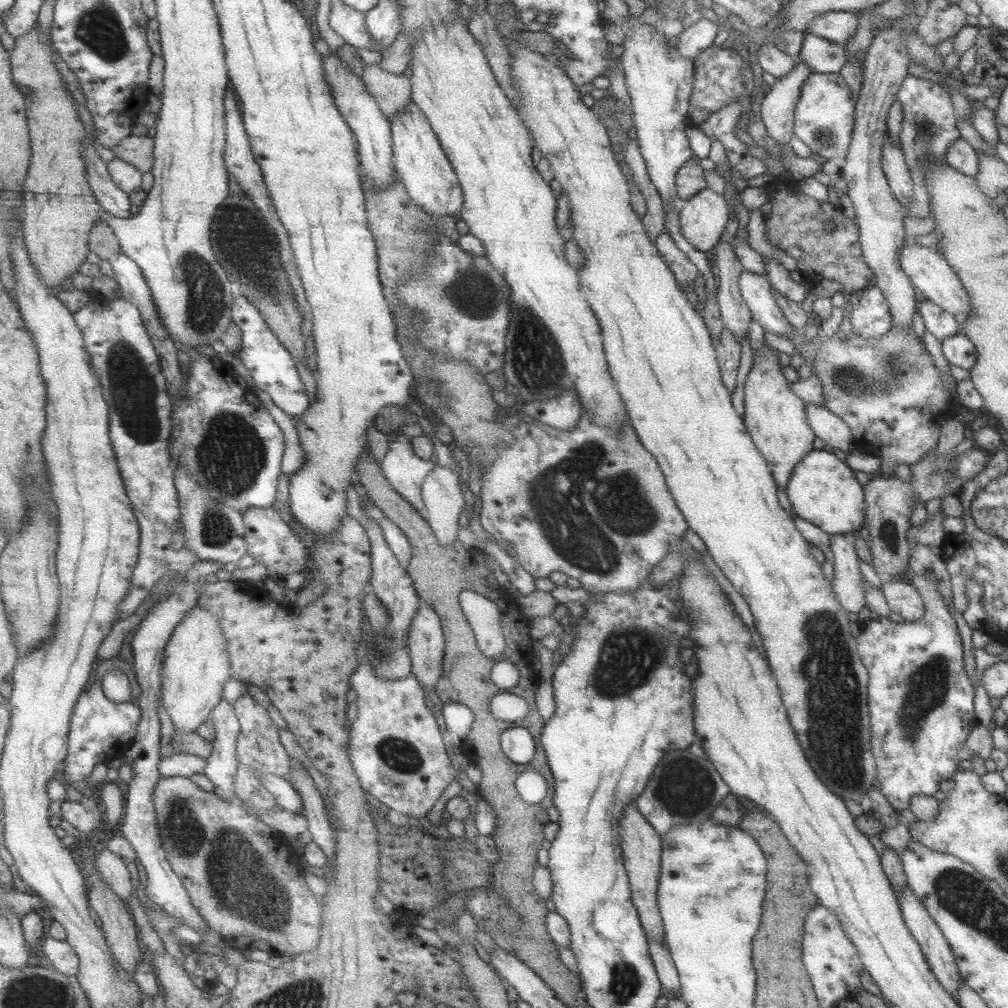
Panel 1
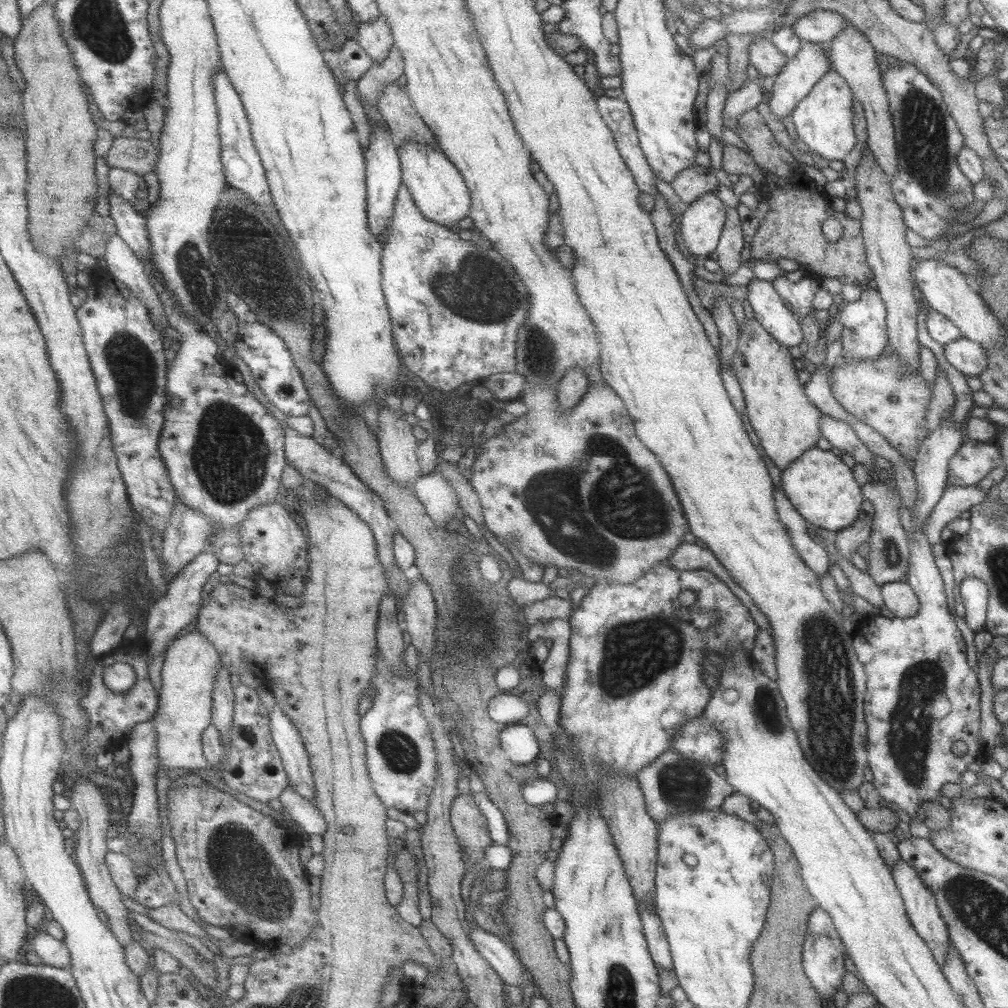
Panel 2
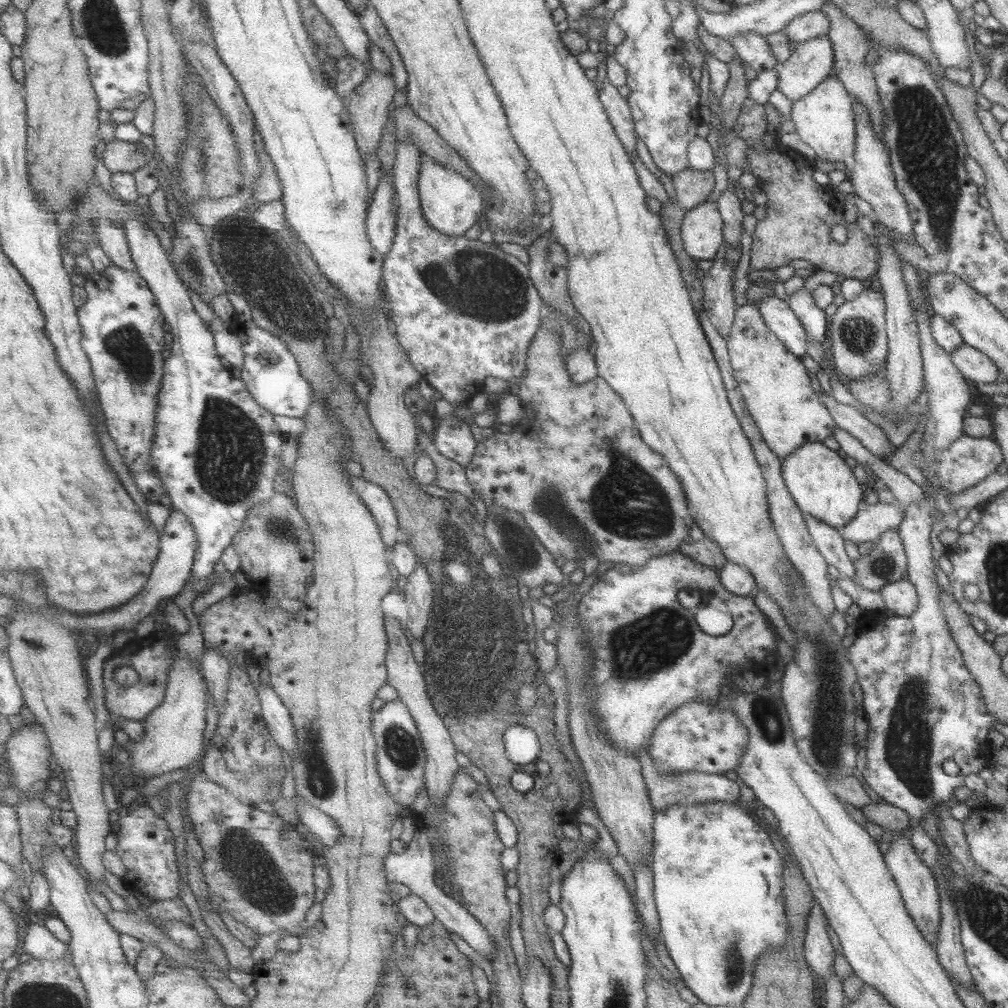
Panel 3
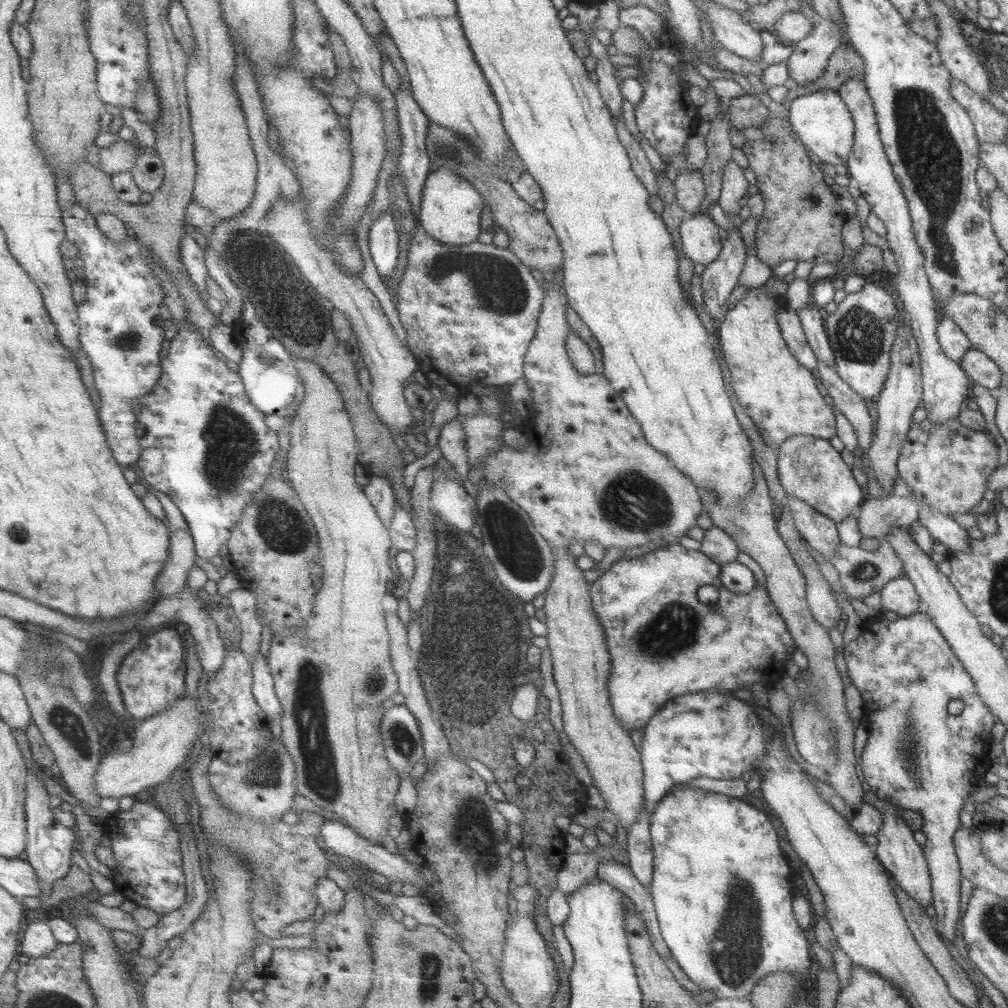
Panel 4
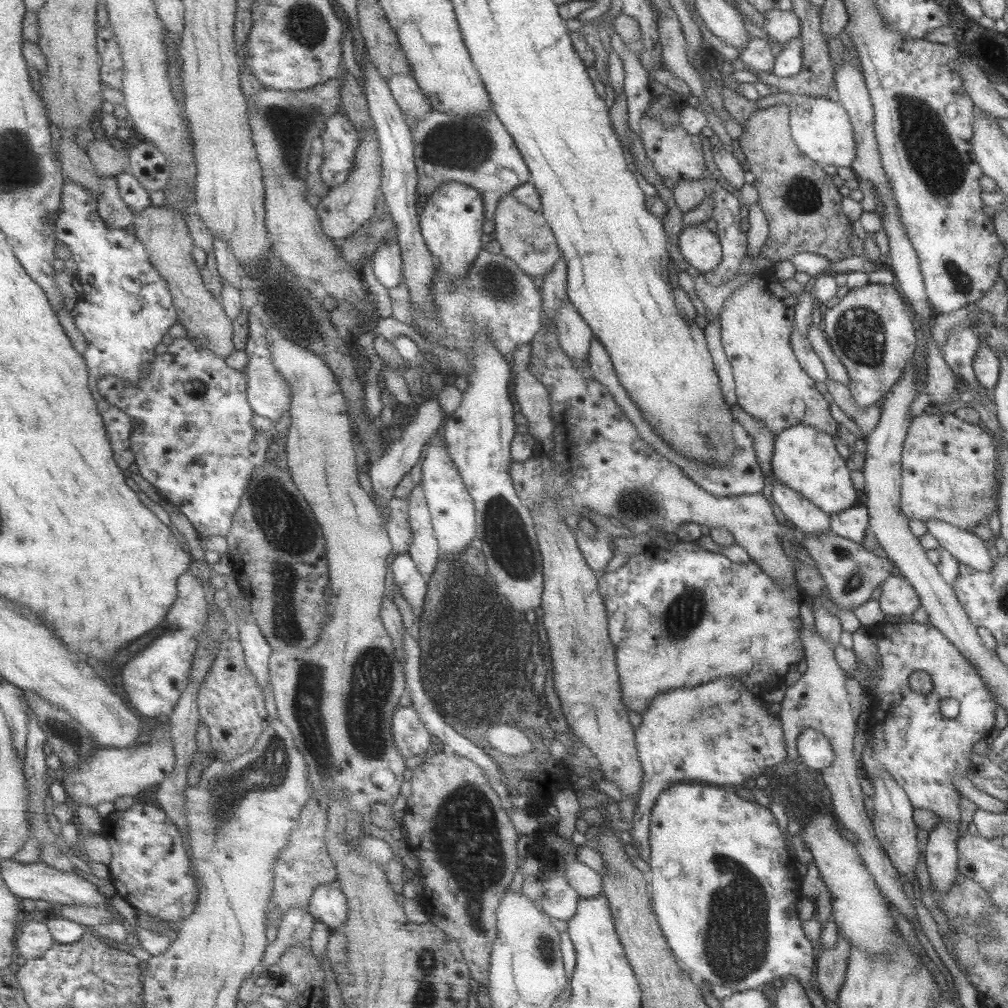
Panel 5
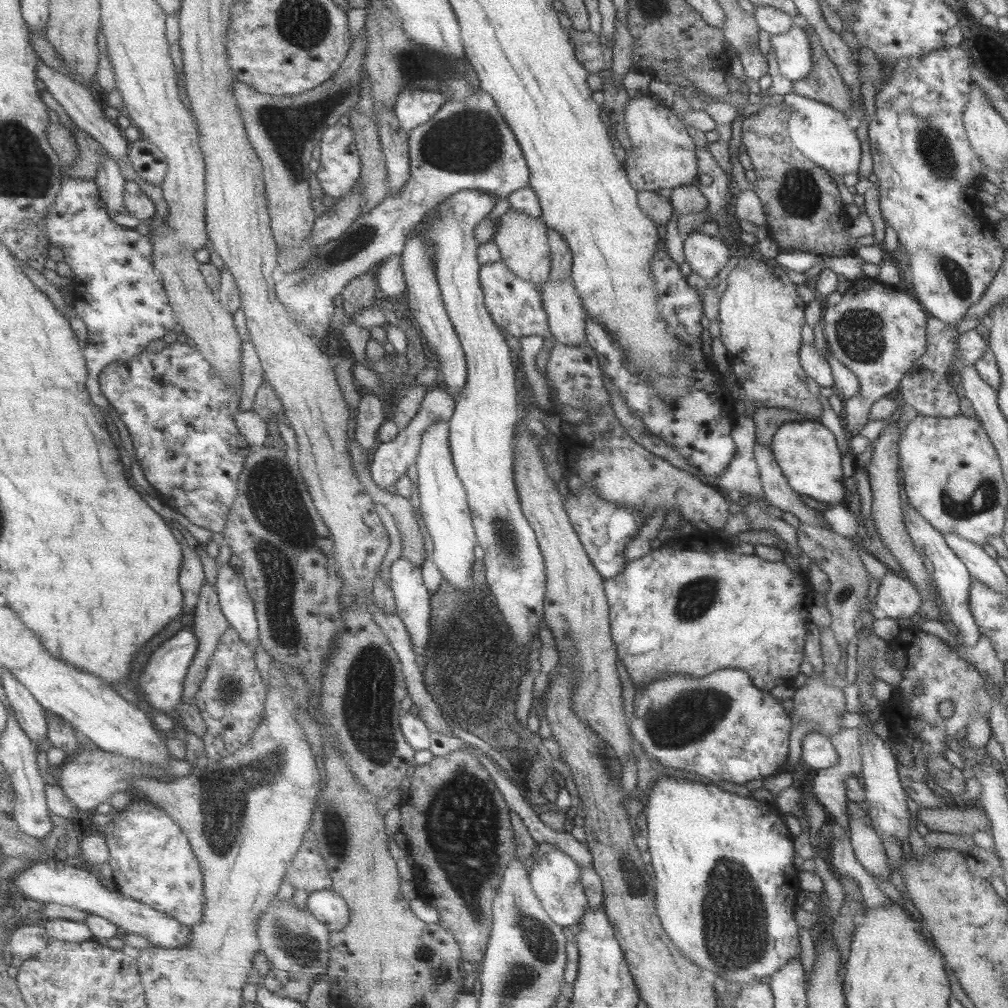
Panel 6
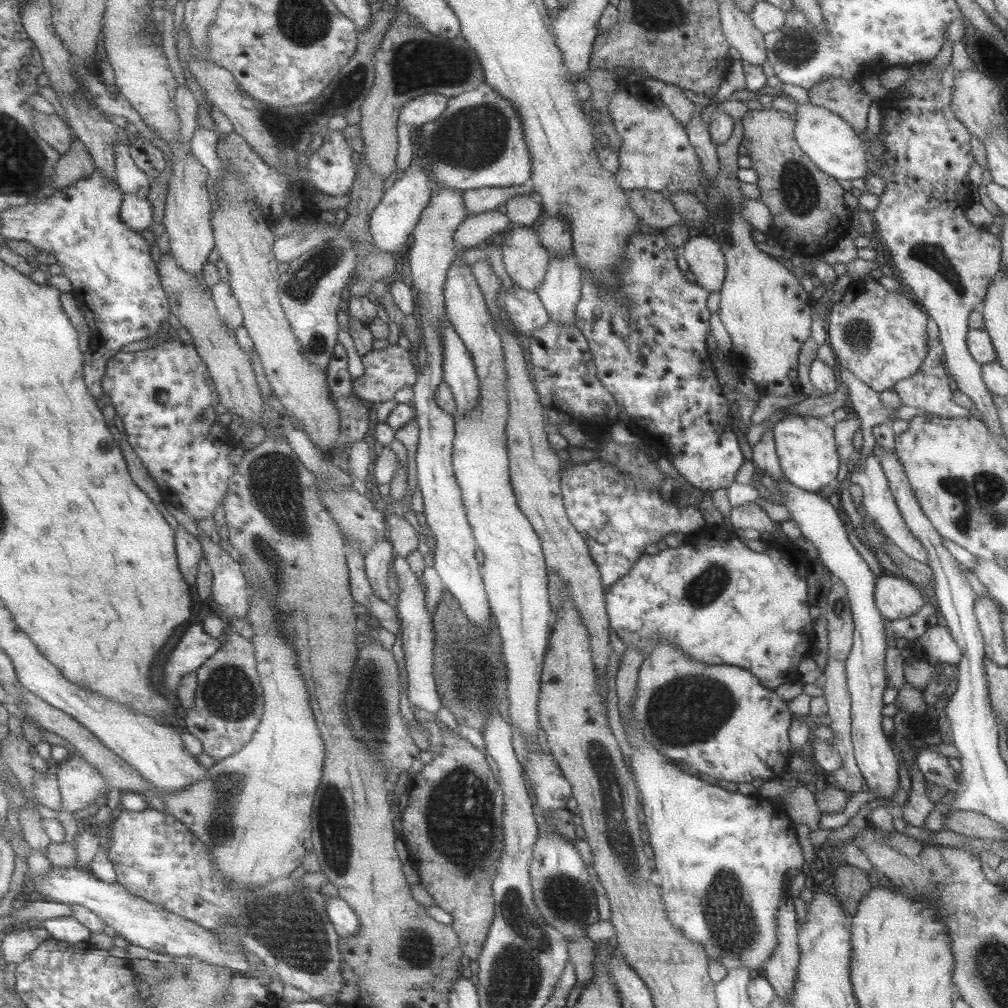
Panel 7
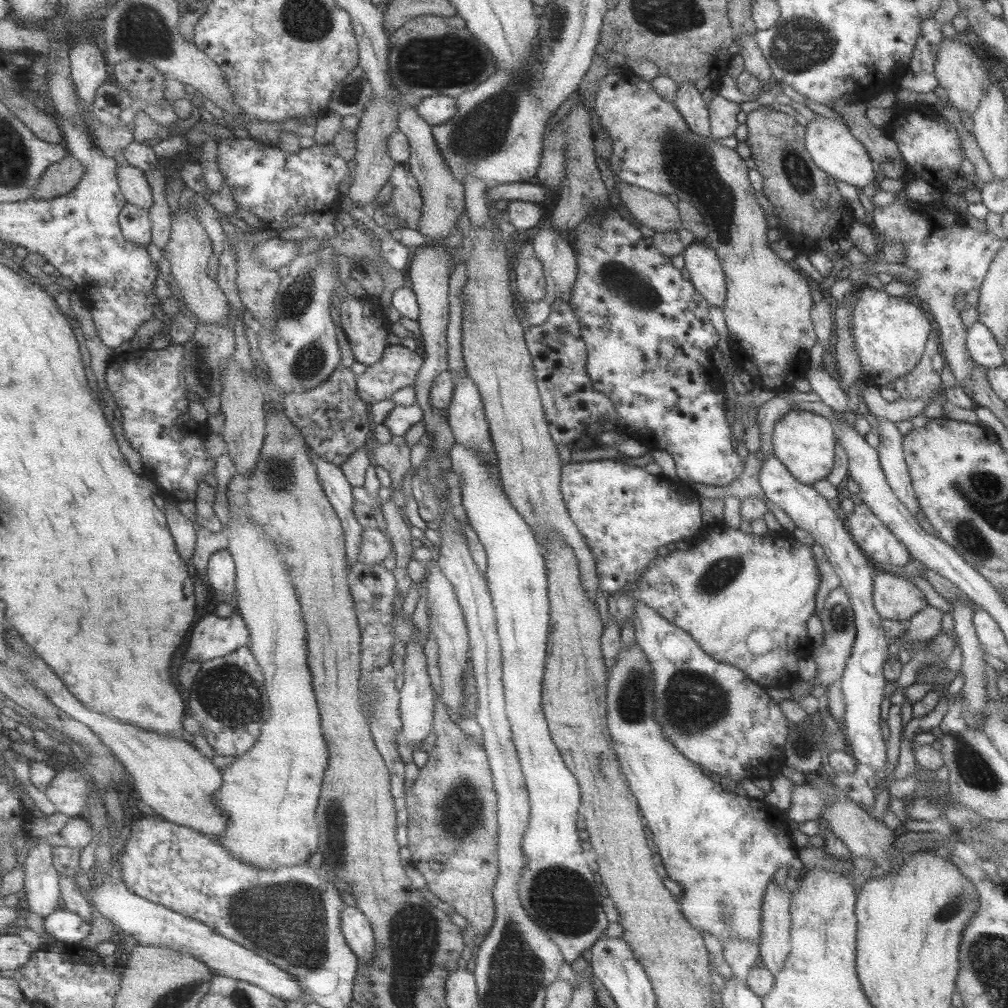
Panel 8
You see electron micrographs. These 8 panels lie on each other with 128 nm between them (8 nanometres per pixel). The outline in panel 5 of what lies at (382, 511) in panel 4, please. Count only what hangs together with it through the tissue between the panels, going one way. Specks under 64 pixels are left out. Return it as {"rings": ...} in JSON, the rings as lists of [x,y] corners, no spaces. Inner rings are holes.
{"rings":[[[429,399],[423,403],[418,403],[418,409],[413,420],[403,430],[403,435],[397,441],[391,441],[388,451],[383,457],[372,461],[369,476],[372,480],[372,498],[375,500],[377,507],[389,510],[389,503],[395,498],[395,488],[399,482],[409,474],[411,468],[415,468],[423,456],[423,446],[429,443],[439,427],[447,421],[448,416],[441,408],[438,399]]]}

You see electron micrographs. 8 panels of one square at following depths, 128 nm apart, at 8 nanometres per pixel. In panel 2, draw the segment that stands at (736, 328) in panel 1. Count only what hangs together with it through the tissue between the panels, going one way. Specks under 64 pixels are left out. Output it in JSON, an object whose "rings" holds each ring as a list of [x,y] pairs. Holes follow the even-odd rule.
{"rings":[[[727,207],[726,219],[714,250],[717,255],[718,268],[726,276],[733,274],[742,264],[739,259],[743,247],[743,237],[737,209]]]}

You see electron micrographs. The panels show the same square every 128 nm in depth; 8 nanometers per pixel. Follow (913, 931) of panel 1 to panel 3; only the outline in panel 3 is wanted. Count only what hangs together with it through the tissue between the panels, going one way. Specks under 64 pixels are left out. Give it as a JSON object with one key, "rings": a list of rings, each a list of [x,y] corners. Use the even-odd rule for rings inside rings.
{"rings":[[[896,837],[895,841],[887,844],[883,848],[882,857],[899,889],[907,914],[915,923],[917,931],[923,936],[925,942],[934,947],[940,921],[940,896],[935,877],[929,868],[917,858],[907,837]]]}

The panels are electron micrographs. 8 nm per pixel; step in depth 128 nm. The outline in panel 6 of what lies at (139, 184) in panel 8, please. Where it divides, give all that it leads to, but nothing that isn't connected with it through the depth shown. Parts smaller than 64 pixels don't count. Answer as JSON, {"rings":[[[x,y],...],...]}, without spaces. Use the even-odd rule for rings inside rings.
{"rings":[[[43,59],[40,60],[36,68],[36,74],[37,78],[45,84],[46,90],[63,107],[75,126],[96,138],[106,148],[111,157],[115,159],[129,158],[131,142],[125,137],[123,129],[105,116],[104,107],[99,106],[89,87],[77,82],[69,74],[49,66]]]}

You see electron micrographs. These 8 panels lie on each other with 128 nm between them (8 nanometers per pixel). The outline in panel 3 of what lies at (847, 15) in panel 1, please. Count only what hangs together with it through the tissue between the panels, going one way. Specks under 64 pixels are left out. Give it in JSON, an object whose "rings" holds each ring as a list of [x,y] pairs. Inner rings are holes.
{"rings":[[[821,10],[795,16],[783,29],[793,44],[813,39],[819,34],[827,34],[828,31],[829,20]]]}

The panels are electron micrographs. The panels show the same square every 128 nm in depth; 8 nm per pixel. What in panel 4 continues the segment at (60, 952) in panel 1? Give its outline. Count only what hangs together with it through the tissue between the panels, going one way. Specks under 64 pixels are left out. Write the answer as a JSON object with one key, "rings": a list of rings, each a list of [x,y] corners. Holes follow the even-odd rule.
{"rings":[[[46,919],[35,920],[28,925],[24,933],[22,954],[32,959],[44,958],[51,955],[59,944]]]}

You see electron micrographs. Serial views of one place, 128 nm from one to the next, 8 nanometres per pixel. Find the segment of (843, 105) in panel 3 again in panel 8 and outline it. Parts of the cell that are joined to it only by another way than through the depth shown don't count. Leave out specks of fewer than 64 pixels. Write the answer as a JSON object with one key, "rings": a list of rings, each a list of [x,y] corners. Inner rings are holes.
{"rings":[[[817,115],[814,120],[808,121],[804,128],[804,147],[817,168],[836,181],[846,182],[857,188],[869,183],[874,184],[877,177],[873,174],[872,160],[864,146],[849,132],[846,124]]]}

